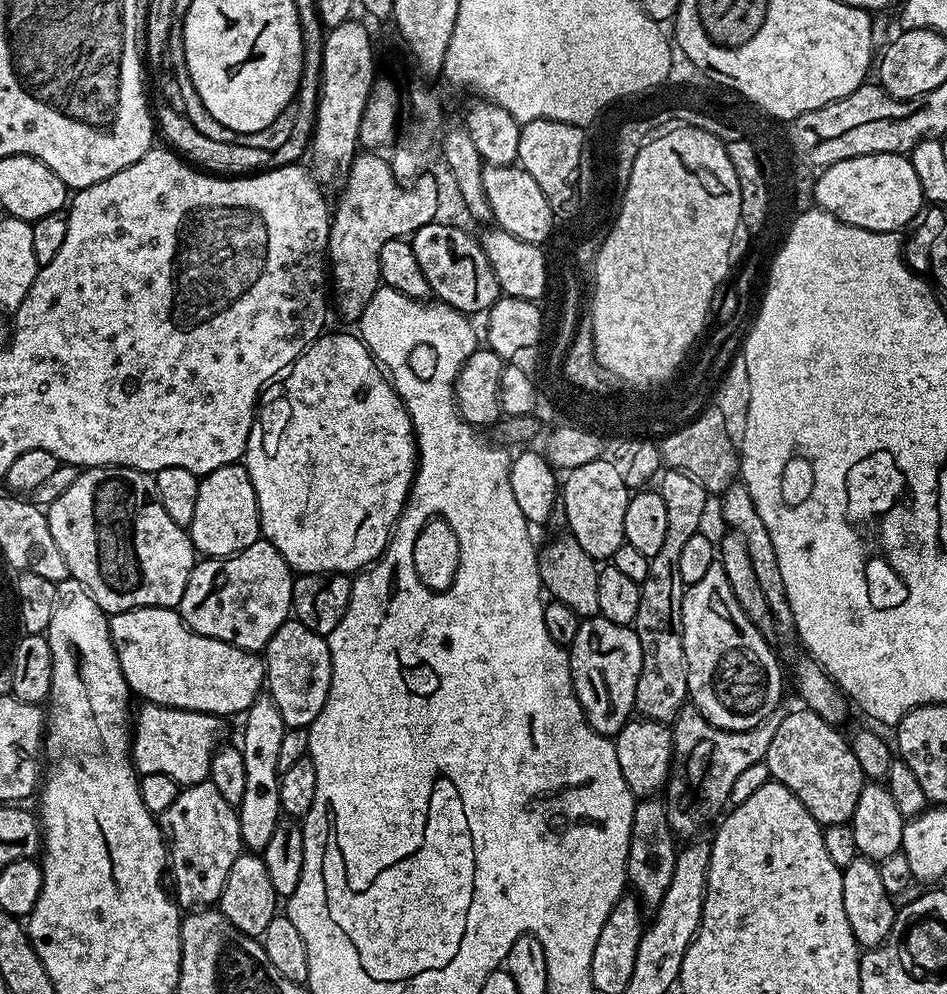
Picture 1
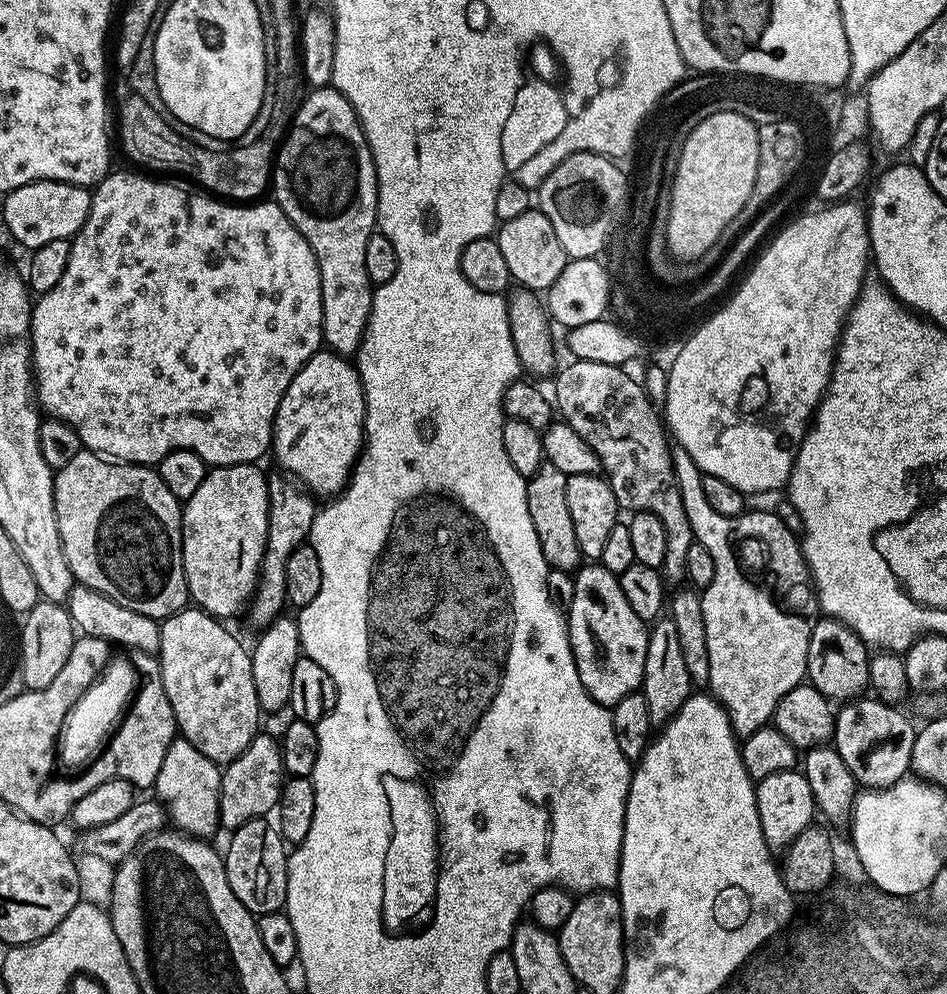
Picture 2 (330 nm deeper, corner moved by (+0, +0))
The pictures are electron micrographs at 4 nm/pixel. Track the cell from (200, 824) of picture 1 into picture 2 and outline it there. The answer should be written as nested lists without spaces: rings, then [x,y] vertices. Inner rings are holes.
[[[177,738],[168,747],[166,758],[162,758],[162,770],[158,770],[158,778],[154,792],[164,799],[172,820],[181,833],[192,838],[212,838],[216,827],[220,824],[220,774],[221,769],[206,754],[198,751],[188,740]]]

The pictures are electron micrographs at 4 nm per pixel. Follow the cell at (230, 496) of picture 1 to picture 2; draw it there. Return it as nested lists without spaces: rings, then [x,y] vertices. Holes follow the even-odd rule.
[[[256,464],[216,466],[194,490],[182,508],[182,558],[188,595],[195,607],[203,608],[209,616],[225,618],[245,611],[262,576],[264,547],[268,533],[268,482]]]

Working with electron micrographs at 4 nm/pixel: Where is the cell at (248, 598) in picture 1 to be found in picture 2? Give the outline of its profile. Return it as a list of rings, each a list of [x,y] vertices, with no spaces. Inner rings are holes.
[[[276,470],[268,482],[268,533],[264,547],[262,579],[256,585],[256,591],[250,601],[252,620],[259,626],[267,626],[285,611],[288,595],[286,594],[286,561],[294,550],[308,540],[312,523],[318,511],[318,500],[299,480]]]

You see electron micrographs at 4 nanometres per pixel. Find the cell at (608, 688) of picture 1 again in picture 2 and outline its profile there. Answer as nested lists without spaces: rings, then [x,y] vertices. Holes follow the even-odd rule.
[[[599,562],[585,563],[574,576],[574,598],[566,610],[566,623],[568,641],[572,643],[572,656],[576,659],[578,678],[582,678],[582,686],[586,686],[588,693],[598,703],[614,706],[622,698],[633,695],[643,685],[649,629],[645,620],[634,614],[630,602],[626,602],[626,594],[622,594],[617,573],[606,570]]]

